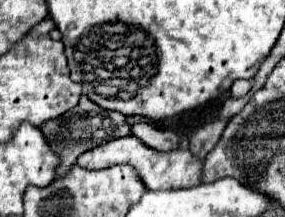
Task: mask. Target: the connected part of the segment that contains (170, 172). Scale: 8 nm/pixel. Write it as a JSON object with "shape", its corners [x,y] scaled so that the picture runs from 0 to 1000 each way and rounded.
{"shape":[[[421,631],[407,650],[379,650],[337,687],[316,687],[309,705],[288,705],[274,724],[274,760],[288,779],[372,779],[414,751],[449,751],[484,779],[512,871],[561,880],[561,871],[646,871],[646,862],[688,862],[709,843],[709,742],[667,705],[667,687],[618,687],[618,696],[547,696],[519,687],[484,631]]]}

